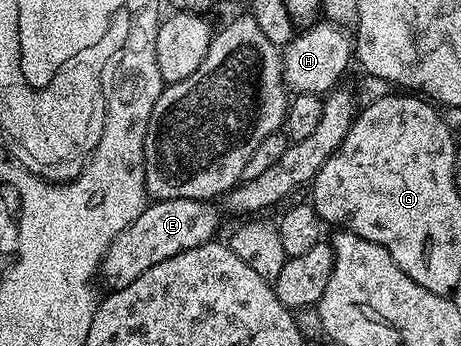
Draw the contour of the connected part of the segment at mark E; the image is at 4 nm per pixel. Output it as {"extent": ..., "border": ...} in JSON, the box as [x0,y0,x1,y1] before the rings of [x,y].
{"extent":[99,198,222,290],"border":[[[170,198],[149,203],[148,207],[142,210],[142,214],[138,214],[138,218],[134,218],[134,222],[130,226],[126,226],[126,230],[119,232],[114,238],[114,242],[110,242],[104,255],[104,261],[100,264],[99,279],[102,284],[104,279],[105,289],[108,290],[130,286],[130,282],[134,282],[134,278],[138,278],[138,274],[146,274],[146,270],[150,270],[150,266],[158,266],[158,262],[166,262],[166,258],[174,258],[174,254],[182,254],[194,246],[209,243],[215,237],[212,235],[220,228],[220,216],[222,217],[221,209],[215,203],[206,200]]]}

